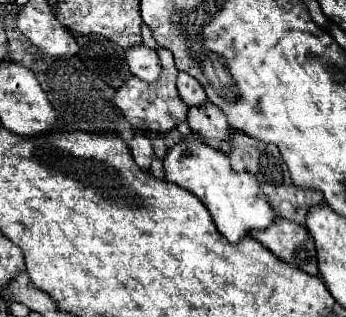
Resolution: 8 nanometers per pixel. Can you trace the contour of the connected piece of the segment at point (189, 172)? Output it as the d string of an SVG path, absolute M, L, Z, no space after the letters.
M185 139L169 149L167 157L163 159L165 179L169 183L177 183L179 187L191 191L211 213L219 233L229 243L239 243L245 235L255 229L267 229L271 221L277 217L275 209L269 207L261 187L253 173L237 173L231 169L231 161L225 153L193 139Z

